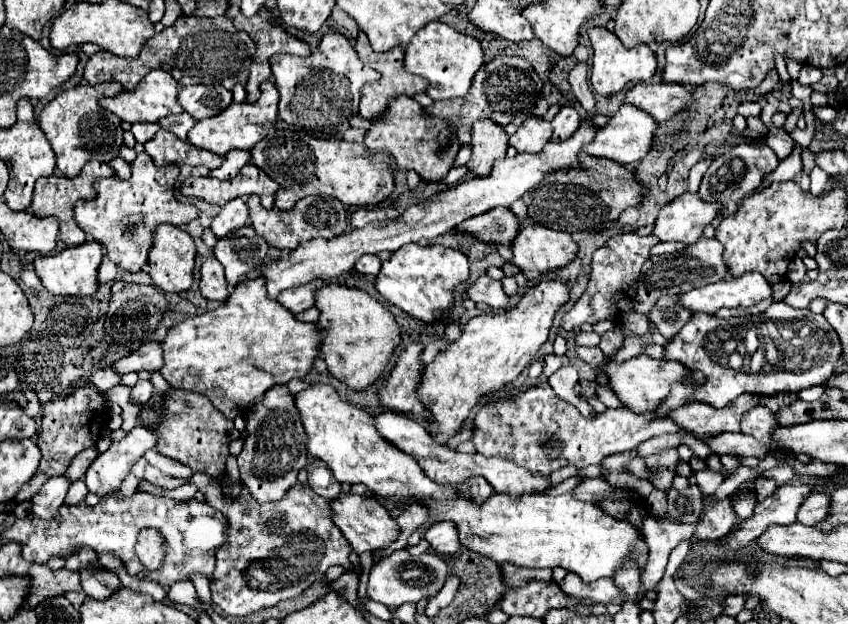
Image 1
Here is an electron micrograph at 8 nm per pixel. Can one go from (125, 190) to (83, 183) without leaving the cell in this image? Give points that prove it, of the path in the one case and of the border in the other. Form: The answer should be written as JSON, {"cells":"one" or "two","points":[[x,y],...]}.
{"cells":"two","points":[[87,237],[86,233],[75,221],[75,205],[79,201],[93,200],[96,197],[93,185],[97,179],[116,176]]}

